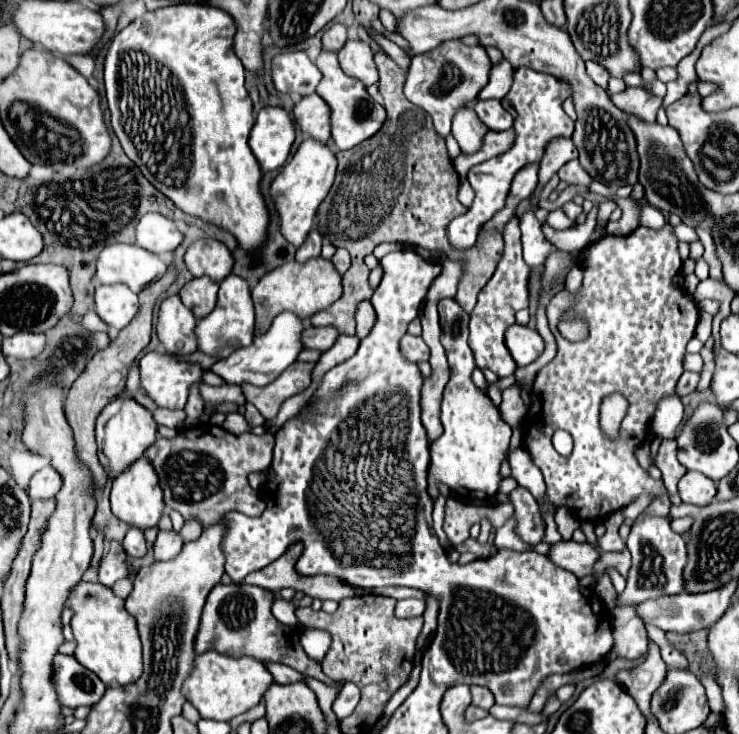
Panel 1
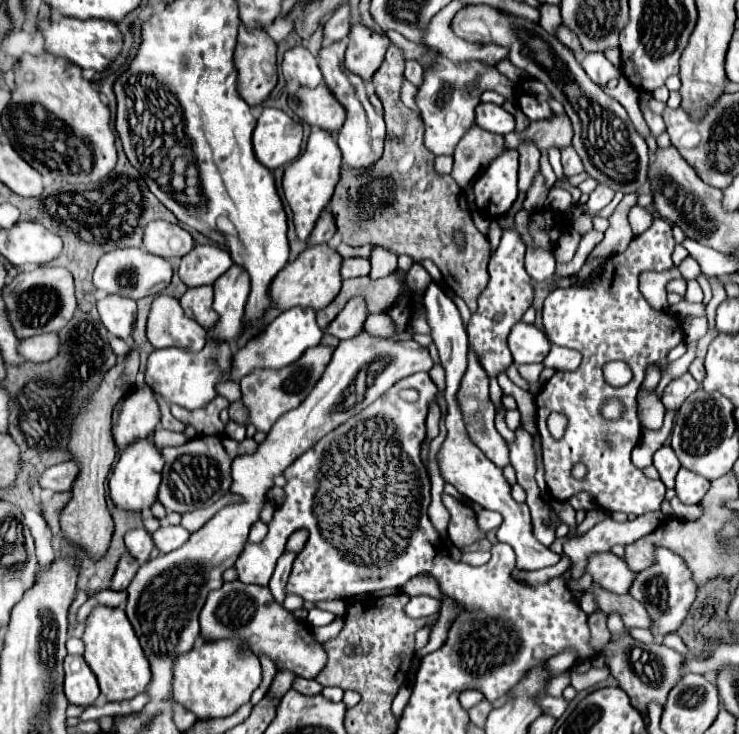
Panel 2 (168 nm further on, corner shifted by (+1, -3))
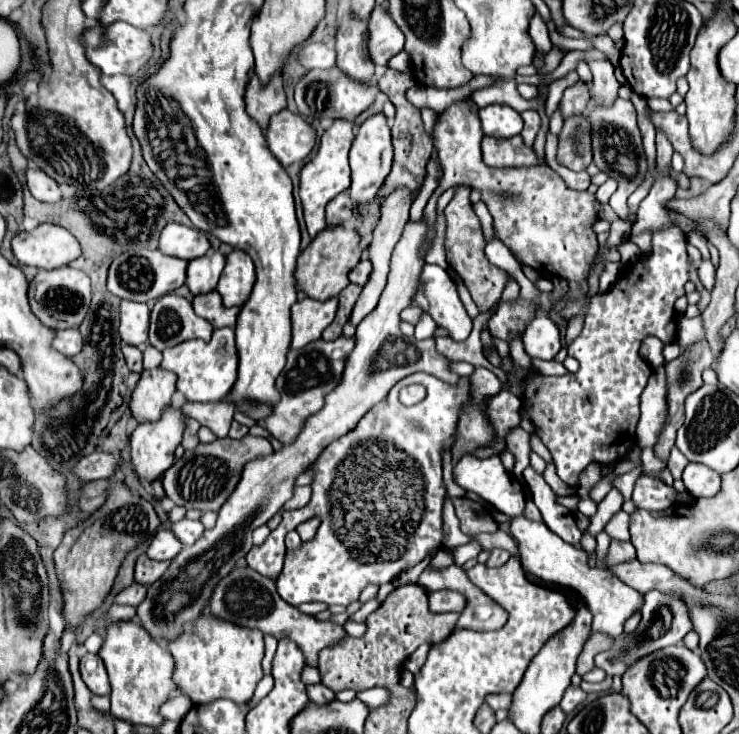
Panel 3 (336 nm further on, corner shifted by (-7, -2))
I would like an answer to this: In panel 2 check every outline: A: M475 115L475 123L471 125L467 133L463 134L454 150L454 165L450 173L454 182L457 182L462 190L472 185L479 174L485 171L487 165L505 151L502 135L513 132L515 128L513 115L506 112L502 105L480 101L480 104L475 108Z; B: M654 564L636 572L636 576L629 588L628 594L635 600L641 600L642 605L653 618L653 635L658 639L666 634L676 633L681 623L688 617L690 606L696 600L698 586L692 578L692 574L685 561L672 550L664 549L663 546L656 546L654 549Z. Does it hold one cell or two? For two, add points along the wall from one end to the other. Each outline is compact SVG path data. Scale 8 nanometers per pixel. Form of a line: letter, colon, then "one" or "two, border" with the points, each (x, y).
A: two, border (475, 123), (483, 129), (501, 136)
B: one

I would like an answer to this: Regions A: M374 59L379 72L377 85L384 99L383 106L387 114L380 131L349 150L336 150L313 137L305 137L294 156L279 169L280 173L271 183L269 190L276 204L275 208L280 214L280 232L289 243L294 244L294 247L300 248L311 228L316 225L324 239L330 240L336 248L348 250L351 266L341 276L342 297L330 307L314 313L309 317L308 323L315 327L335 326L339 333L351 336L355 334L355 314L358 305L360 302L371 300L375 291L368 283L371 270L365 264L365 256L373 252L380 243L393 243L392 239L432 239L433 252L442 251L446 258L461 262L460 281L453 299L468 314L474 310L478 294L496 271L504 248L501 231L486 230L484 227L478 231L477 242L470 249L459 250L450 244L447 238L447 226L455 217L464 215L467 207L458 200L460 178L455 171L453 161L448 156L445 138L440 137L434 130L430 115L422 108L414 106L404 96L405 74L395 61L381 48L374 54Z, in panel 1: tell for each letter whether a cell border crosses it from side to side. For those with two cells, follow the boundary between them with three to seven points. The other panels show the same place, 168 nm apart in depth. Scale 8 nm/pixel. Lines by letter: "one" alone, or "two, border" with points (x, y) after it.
A: two, border (336, 150), (334, 152), (336, 158), (334, 180), (326, 196), (318, 205), (315, 224)

